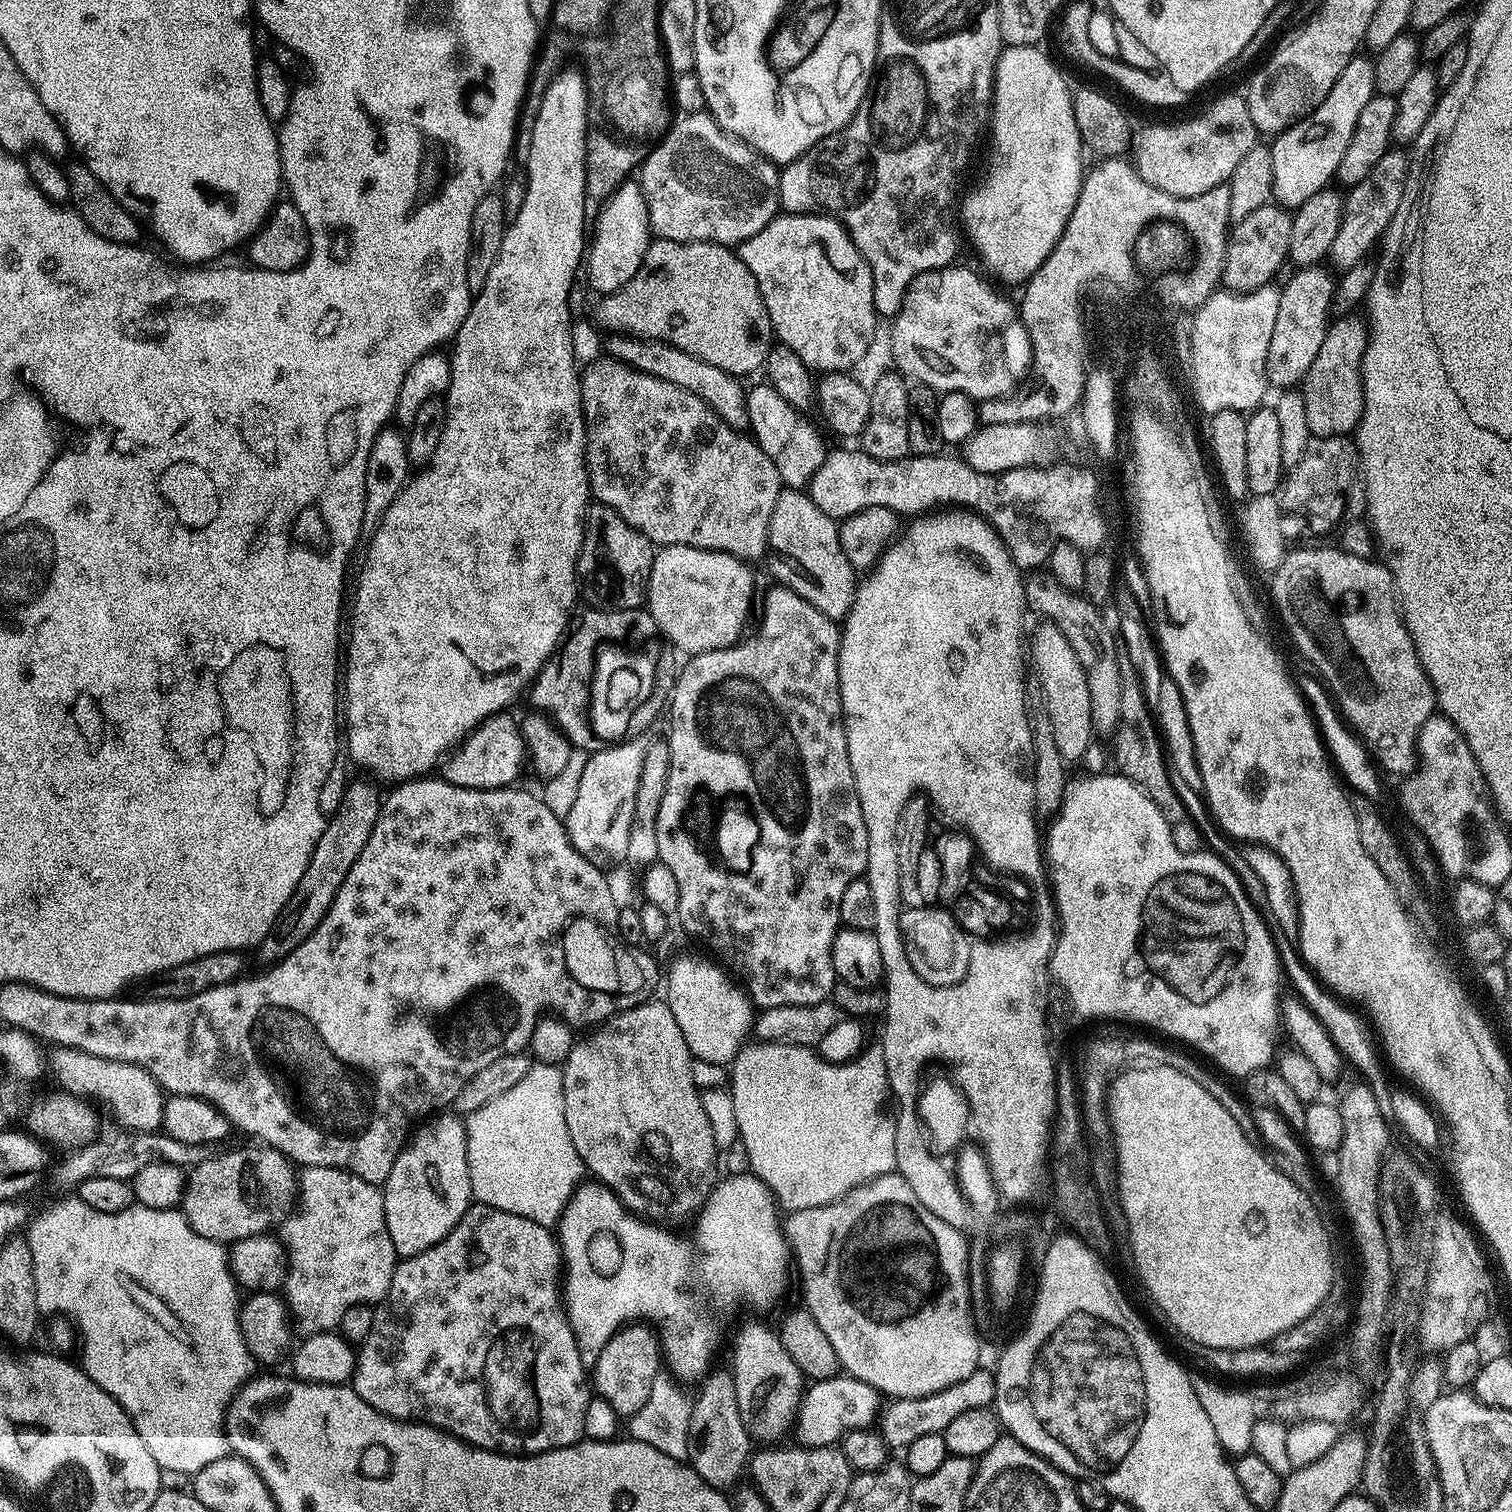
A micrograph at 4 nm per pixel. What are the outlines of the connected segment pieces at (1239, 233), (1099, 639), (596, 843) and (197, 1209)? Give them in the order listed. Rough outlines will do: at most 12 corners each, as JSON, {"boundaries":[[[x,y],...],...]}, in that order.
{"boundaries":[[[1274,202],[1235,223],[1227,291],[1269,283],[1288,257],[1291,211]],[[1051,574],[1029,575],[1024,603],[1070,642],[1090,686],[1092,727],[1122,714],[1117,637],[1101,609]],[[643,739],[593,751],[566,819],[592,864],[627,858]],[[276,1148],[191,1169],[182,1211],[231,1246],[269,1233],[299,1193]]]}

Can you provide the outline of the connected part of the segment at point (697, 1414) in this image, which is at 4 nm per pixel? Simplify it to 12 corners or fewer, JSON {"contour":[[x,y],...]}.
{"contour":[[731,1371],[703,1377],[686,1460],[710,1486],[741,1483],[754,1441]]}

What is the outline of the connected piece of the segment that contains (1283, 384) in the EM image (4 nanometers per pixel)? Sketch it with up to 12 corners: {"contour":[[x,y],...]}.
{"contour":[[1297,267],[1280,288],[1266,374],[1303,381],[1328,333],[1336,280]]}

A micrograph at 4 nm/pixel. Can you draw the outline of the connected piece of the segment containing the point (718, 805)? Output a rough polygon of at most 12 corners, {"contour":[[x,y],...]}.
{"contour":[[794,590],[670,693],[659,863],[760,1010],[868,870],[841,629]]}

